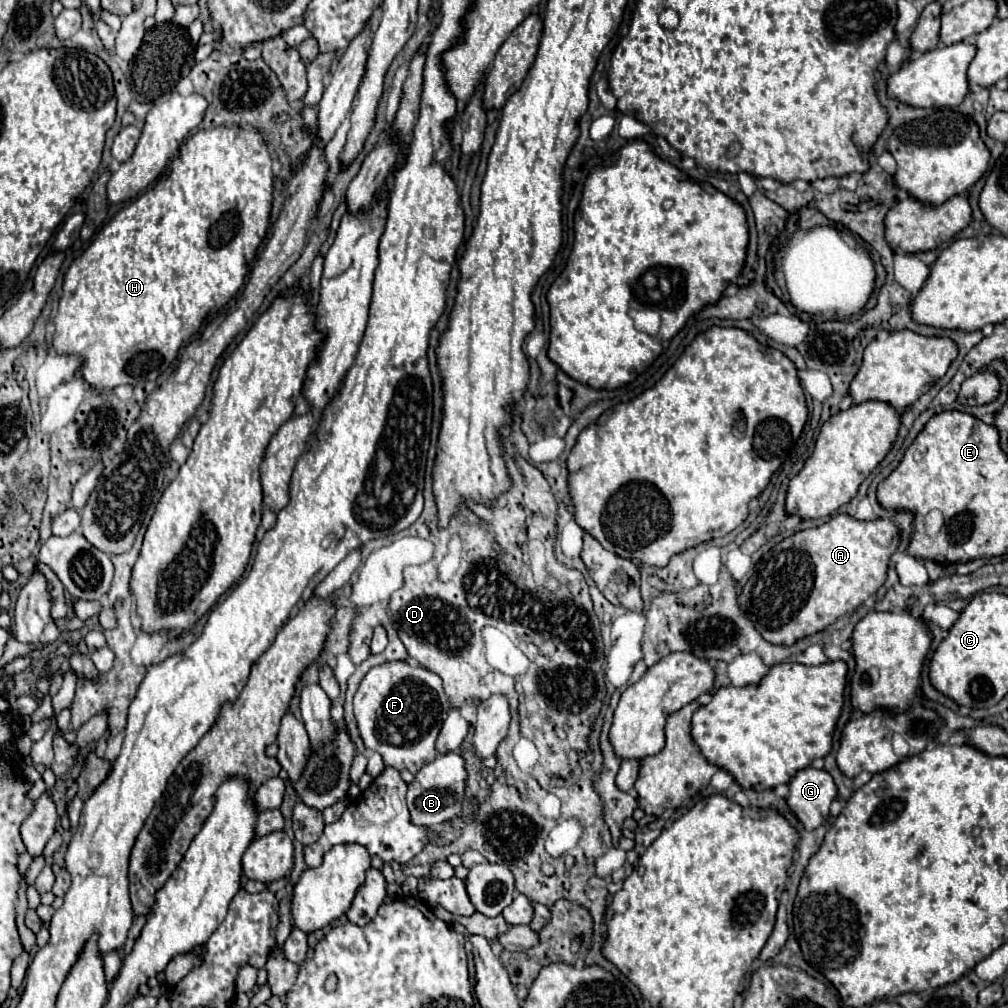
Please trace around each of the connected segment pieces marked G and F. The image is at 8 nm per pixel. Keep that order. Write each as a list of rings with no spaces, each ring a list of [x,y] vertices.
[[[798,770],[788,788],[786,804],[806,830],[814,830],[828,820],[830,802],[836,798],[836,784],[826,770]]]
[[[386,662],[382,666],[370,668],[370,672],[362,678],[356,694],[354,694],[354,716],[364,740],[364,746],[372,752],[378,752],[384,760],[384,766],[392,766],[396,770],[408,770],[416,774],[424,764],[434,760],[434,742],[440,732],[440,726],[448,712],[448,698],[442,688],[442,680],[438,674],[418,666],[412,668],[406,662]]]

